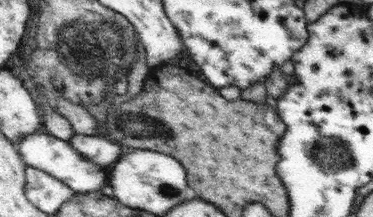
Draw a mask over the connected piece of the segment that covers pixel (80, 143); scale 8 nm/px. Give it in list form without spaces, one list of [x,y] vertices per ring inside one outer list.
[[[75,134],[68,140],[69,145],[83,158],[97,166],[110,166],[118,161],[127,149],[121,147],[109,137],[103,135],[81,135]]]

